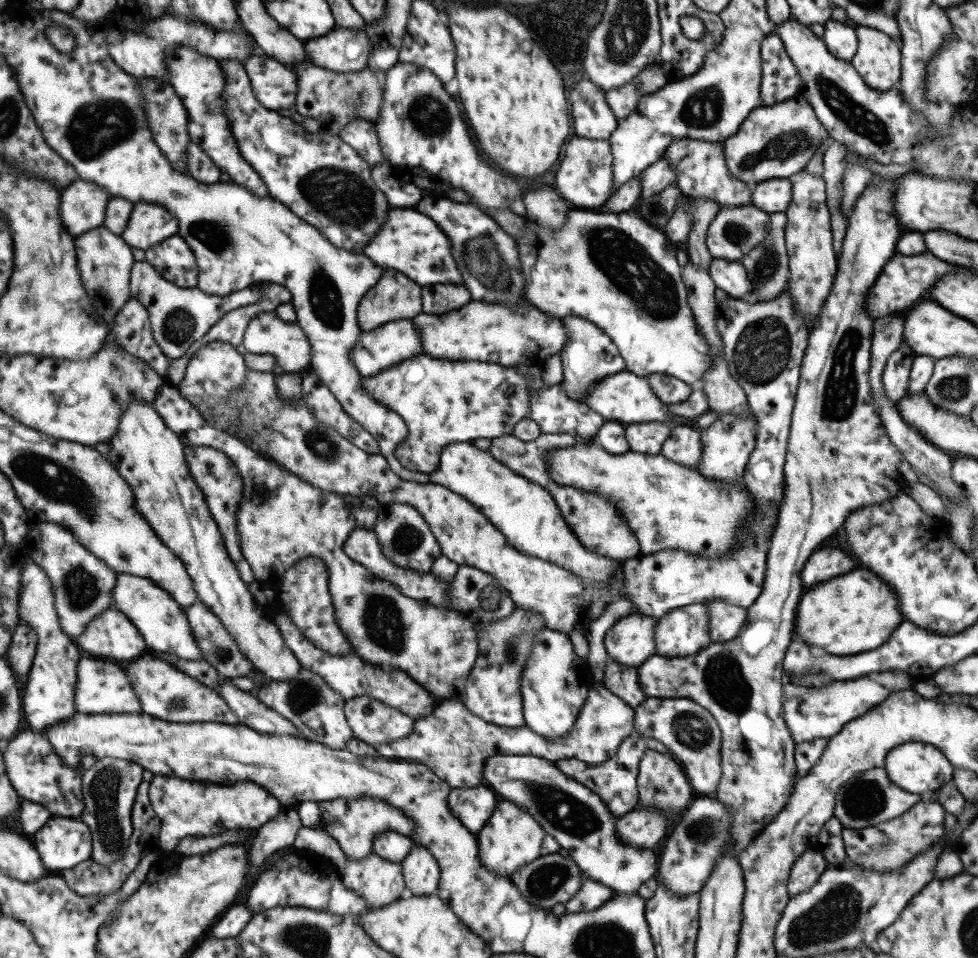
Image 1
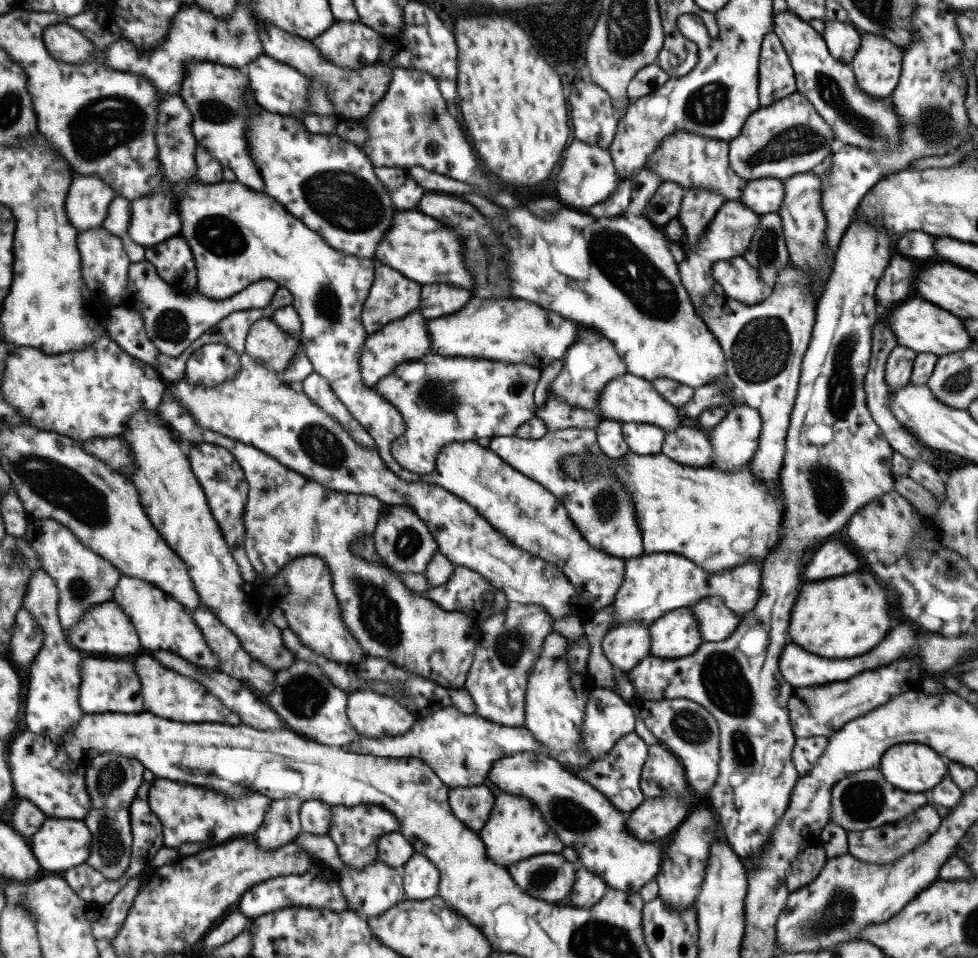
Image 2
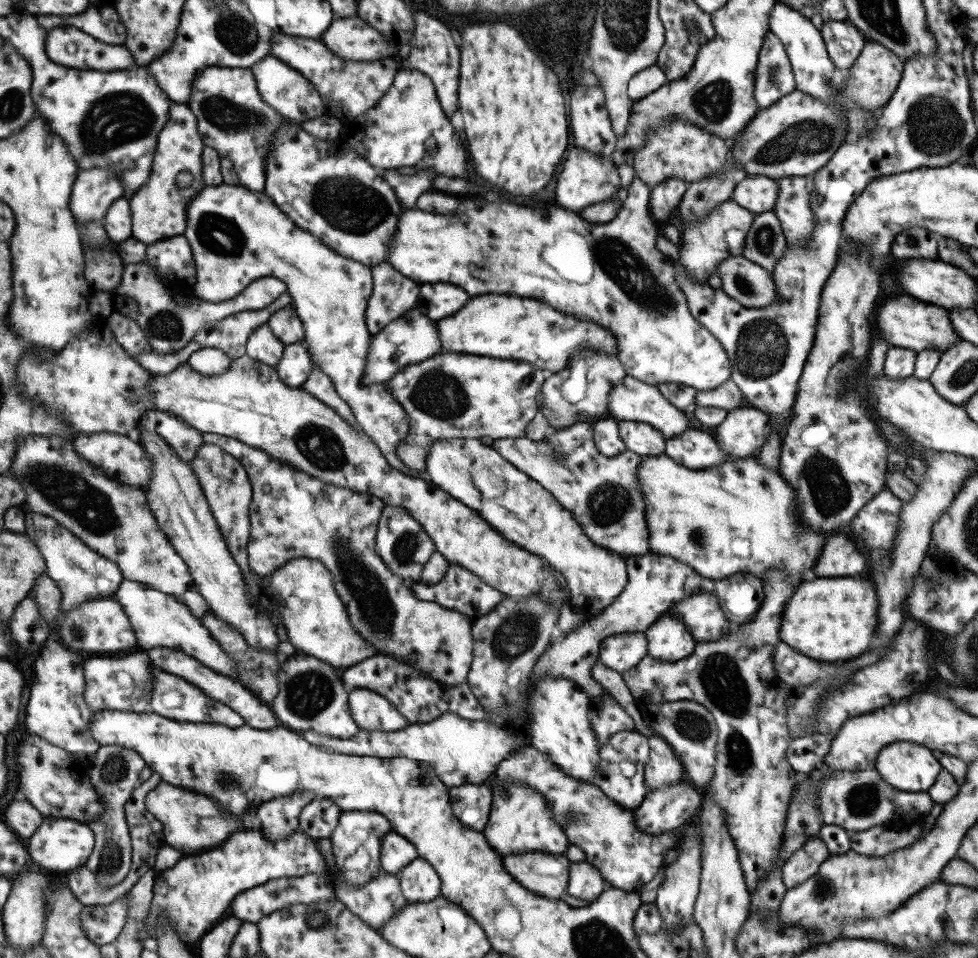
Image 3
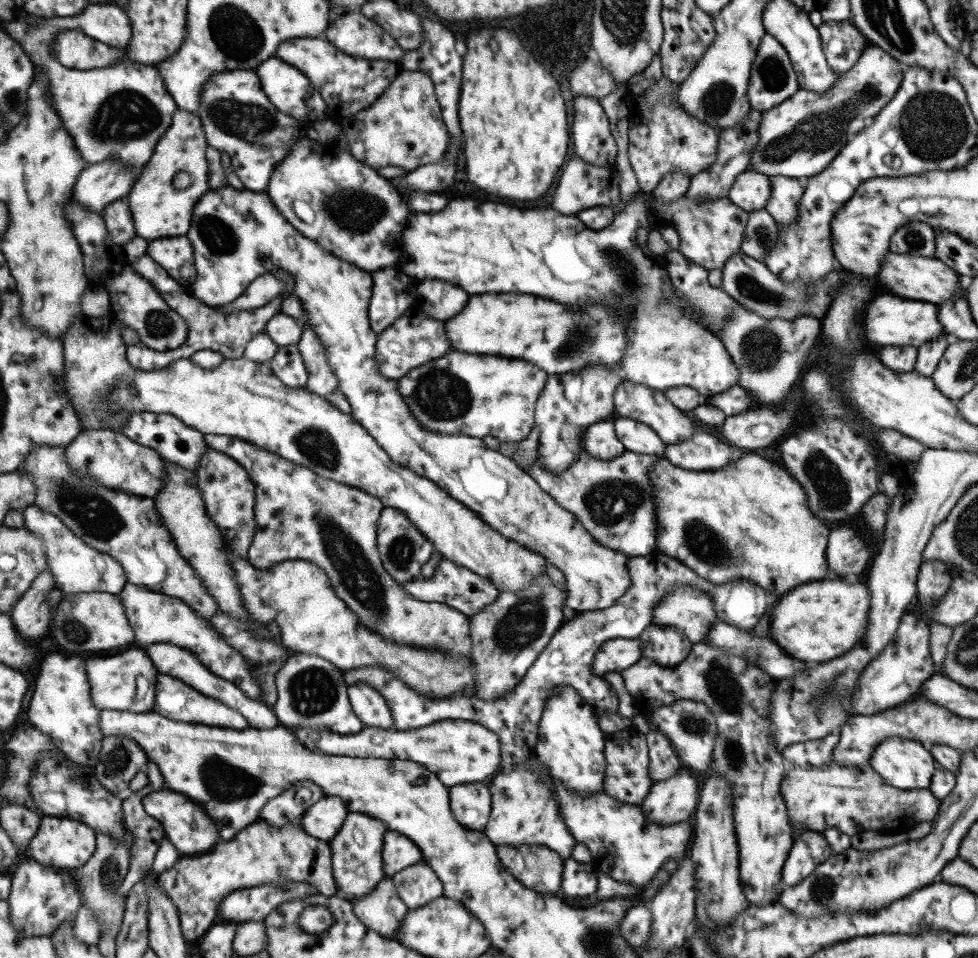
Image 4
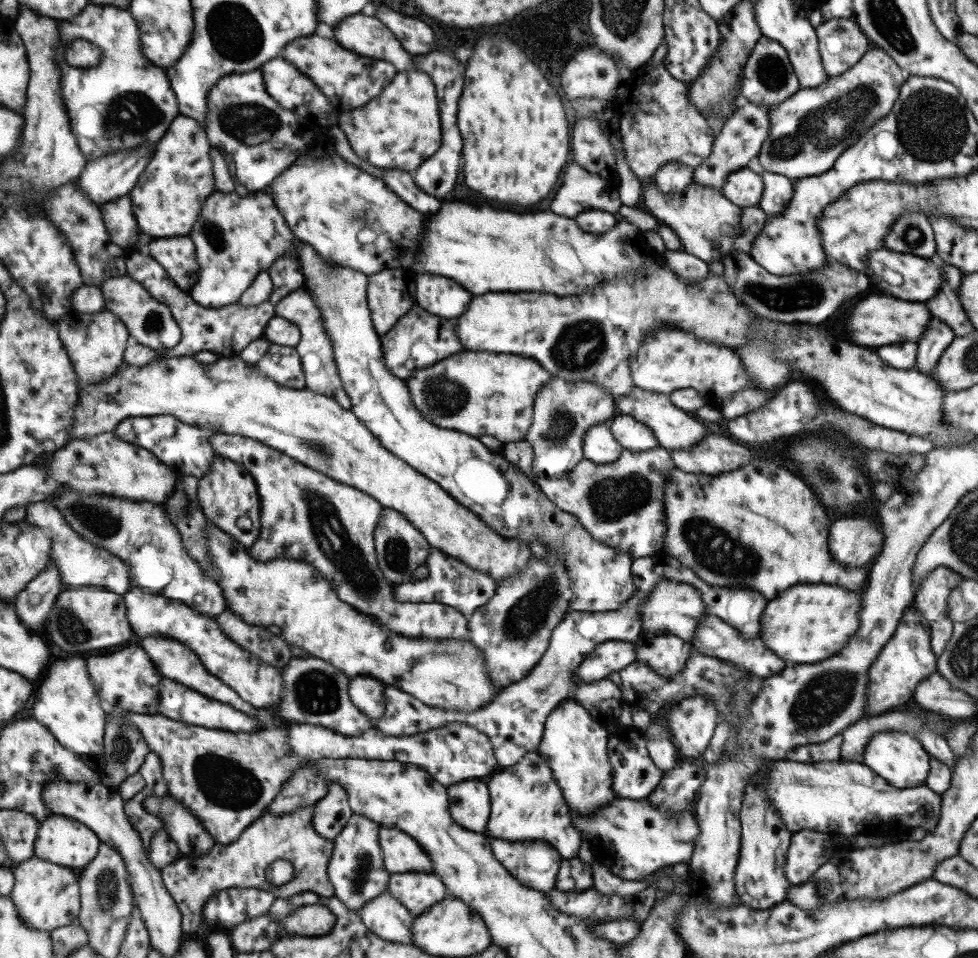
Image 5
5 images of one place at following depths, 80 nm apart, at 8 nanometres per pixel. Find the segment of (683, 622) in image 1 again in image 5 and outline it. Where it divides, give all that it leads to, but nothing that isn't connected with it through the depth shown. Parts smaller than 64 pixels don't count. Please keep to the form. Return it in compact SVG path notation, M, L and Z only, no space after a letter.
M641 631L633 640L635 658L658 675L670 677L677 674L686 663L691 644L675 635L654 635Z

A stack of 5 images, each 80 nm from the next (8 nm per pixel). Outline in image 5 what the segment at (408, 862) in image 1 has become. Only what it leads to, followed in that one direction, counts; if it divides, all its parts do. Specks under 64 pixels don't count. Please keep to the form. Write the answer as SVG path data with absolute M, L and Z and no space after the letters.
M405 871L390 874L388 891L412 916L421 914L447 896L445 885L434 873Z

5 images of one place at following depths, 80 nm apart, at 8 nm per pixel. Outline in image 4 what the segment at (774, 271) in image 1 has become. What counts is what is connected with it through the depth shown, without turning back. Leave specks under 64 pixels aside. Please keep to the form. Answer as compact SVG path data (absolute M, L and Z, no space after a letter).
M765 210L750 211L743 229L740 253L762 262L765 253L777 241L777 223Z

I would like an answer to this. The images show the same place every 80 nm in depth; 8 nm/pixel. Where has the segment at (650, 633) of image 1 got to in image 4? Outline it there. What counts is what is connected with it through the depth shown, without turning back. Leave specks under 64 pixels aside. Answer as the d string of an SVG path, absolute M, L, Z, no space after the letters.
M638 637L634 639L611 638L601 643L596 649L592 662L592 673L598 677L605 672L620 673L638 661L642 646Z

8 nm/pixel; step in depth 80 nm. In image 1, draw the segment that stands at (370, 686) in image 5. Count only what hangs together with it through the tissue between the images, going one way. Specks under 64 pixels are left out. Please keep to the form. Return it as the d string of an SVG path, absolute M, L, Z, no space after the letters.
M369 697L345 701L343 713L352 737L373 746L409 735L414 722L403 713Z

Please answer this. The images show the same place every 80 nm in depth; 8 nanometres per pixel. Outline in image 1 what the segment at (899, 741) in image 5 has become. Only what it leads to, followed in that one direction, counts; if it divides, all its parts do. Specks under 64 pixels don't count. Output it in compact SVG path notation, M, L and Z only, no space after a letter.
M906 742L889 749L883 762L888 779L899 788L911 794L921 794L938 790L938 788L952 779L953 767L945 756L931 745L920 742Z

